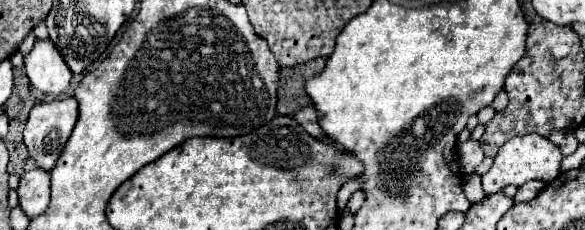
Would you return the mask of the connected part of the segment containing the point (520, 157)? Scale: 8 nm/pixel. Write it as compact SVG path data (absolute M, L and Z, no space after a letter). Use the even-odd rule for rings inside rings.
M526 134L526 136L516 136L510 138L508 142L502 144L498 150L492 168L482 176L482 188L486 194L496 194L504 186L514 184L522 186L530 180L542 180L542 182L552 182L560 174L560 162L562 162L562 152L556 144L552 144L548 138L538 136L538 134Z

